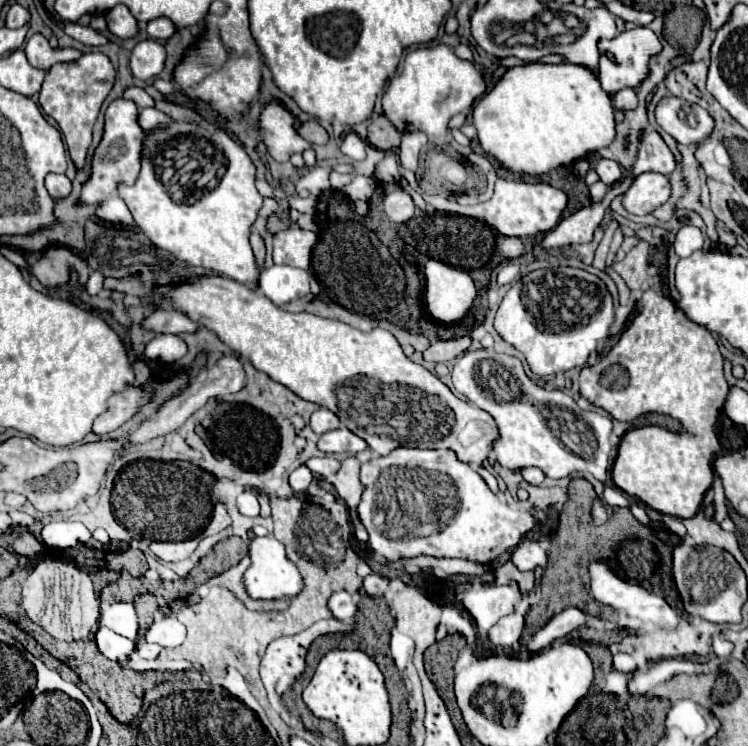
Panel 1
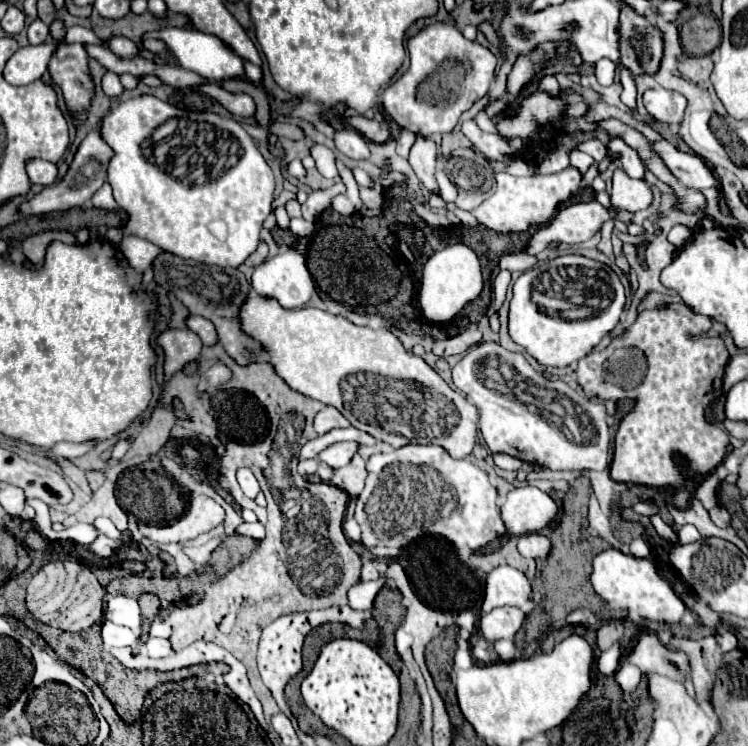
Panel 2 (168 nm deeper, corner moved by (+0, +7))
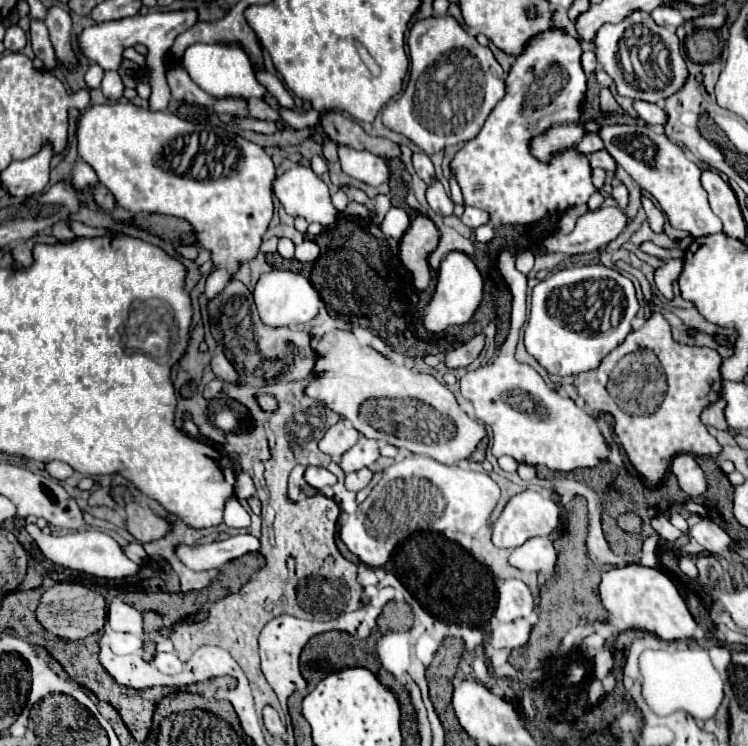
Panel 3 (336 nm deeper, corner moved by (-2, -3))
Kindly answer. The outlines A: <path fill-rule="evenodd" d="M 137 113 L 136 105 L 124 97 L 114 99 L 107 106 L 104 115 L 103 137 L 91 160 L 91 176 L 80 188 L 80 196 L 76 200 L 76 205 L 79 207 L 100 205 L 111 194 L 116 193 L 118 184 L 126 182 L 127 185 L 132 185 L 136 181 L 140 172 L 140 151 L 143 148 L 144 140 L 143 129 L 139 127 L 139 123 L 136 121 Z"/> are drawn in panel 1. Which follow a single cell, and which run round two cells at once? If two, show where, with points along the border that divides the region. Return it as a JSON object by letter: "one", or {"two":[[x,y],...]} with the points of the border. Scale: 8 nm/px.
{"A":"one"}

